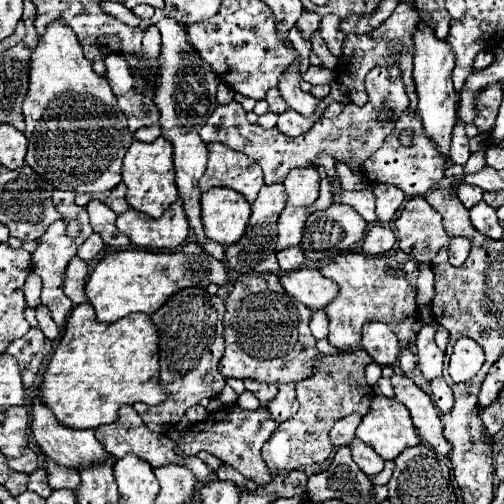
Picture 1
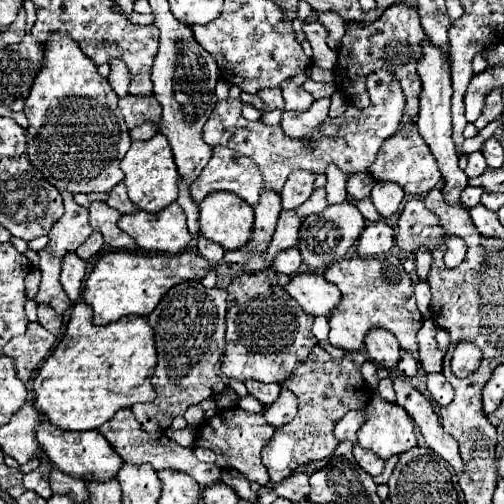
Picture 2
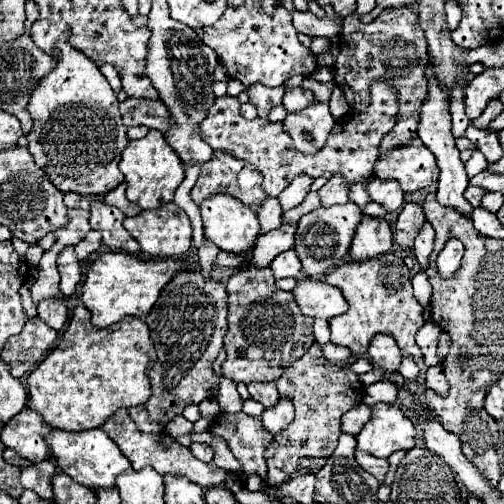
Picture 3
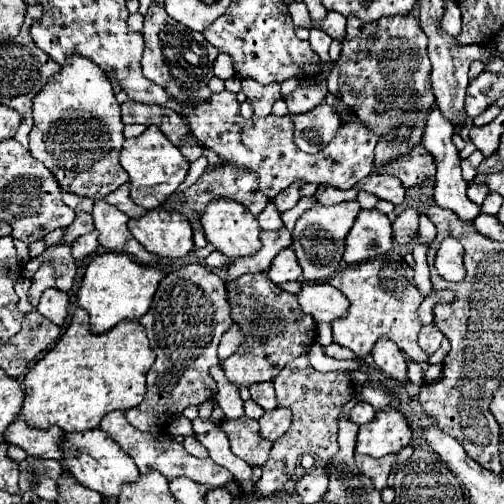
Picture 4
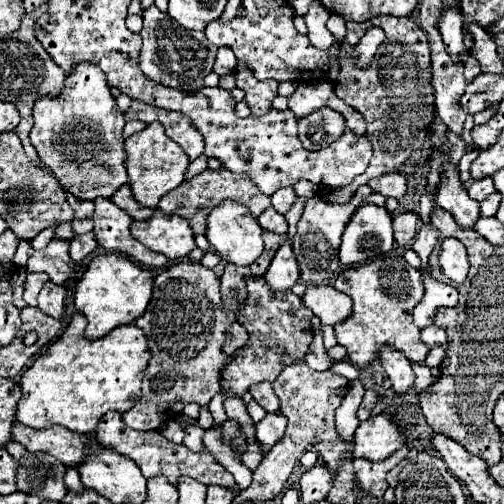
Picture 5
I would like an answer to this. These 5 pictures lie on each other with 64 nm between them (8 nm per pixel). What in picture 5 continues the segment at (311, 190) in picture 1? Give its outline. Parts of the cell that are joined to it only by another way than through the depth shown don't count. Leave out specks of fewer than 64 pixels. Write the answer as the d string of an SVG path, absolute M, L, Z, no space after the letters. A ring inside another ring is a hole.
M288 186L288 188L280 188L278 192L274 192L272 196L270 196L270 200L272 200L272 206L276 208L276 212L280 212L280 214L286 214L290 208L292 208L292 204L296 202L296 194L294 194L294 188L292 186Z

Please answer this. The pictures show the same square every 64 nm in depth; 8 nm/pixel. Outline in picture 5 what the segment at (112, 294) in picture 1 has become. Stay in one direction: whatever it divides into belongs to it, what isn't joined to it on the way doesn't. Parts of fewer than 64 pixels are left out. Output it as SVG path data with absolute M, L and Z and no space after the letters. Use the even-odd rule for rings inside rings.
M112 252L94 256L88 270L84 272L84 276L78 280L74 288L74 306L88 320L84 336L88 340L98 340L110 330L114 330L116 326L130 324L132 320L142 316L152 296L154 276L156 274L152 270L132 264L130 258L126 256L112 254Z

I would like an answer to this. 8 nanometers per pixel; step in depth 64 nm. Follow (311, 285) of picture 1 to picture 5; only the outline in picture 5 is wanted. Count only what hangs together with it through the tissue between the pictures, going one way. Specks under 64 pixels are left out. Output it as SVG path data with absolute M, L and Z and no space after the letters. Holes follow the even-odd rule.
M308 286L302 302L328 326L340 324L352 314L352 300L332 286Z

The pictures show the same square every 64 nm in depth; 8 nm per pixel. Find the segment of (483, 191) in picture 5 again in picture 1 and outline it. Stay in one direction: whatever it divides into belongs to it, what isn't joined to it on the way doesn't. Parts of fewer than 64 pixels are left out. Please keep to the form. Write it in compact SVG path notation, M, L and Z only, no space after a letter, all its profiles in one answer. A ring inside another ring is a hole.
M460 183L457 190L457 196L464 206L470 210L474 204L478 204L482 200L482 190L477 186Z

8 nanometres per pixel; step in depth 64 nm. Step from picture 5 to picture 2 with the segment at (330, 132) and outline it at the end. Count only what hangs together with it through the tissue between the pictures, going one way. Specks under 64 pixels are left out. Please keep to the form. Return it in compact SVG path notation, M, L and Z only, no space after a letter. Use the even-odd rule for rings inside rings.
M322 98L322 100L314 100L314 104L306 112L284 112L280 122L284 134L294 140L302 140L304 146L308 148L314 148L322 136L320 132L322 124L330 120L328 104L330 98Z

